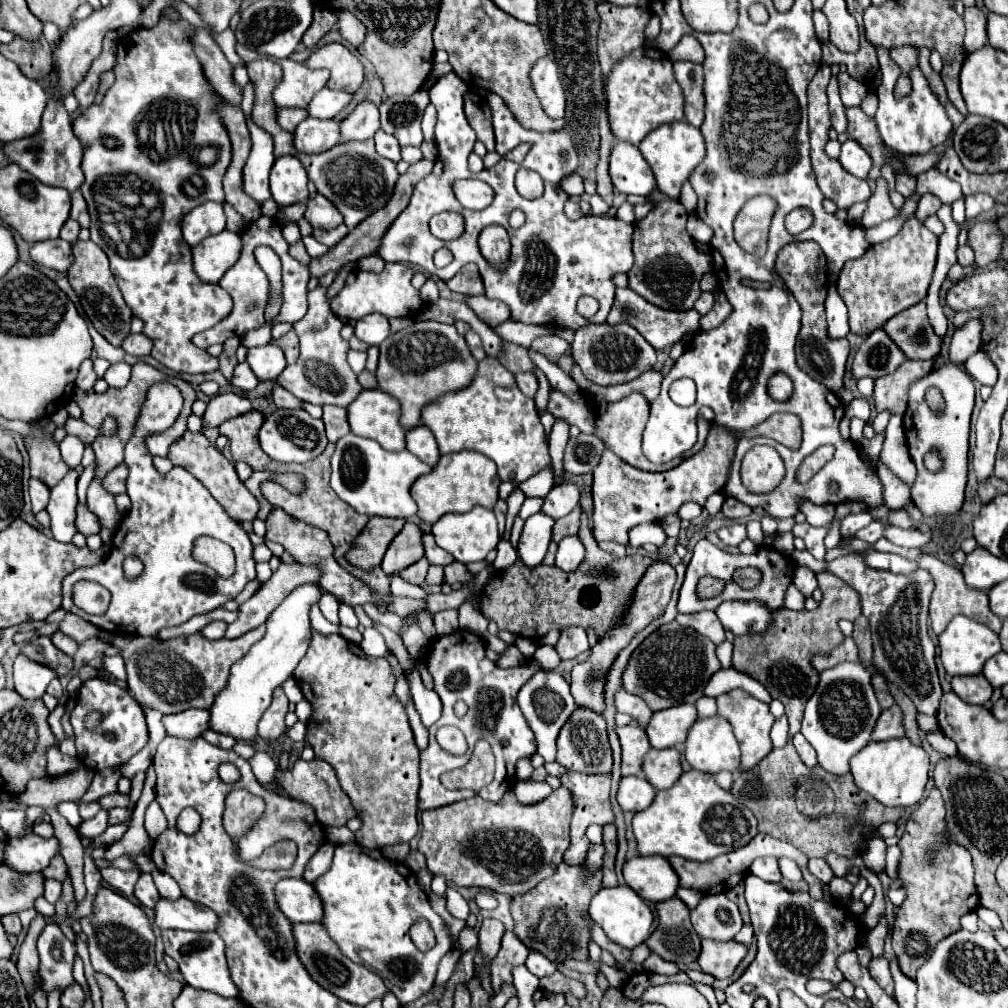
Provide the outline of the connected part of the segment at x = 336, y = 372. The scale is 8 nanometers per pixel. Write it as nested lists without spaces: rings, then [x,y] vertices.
[[[316,286],[308,292],[308,312],[302,320],[294,324],[294,330],[300,338],[300,358],[294,366],[288,366],[280,376],[278,384],[292,392],[296,398],[310,402],[310,404],[334,404],[334,406],[348,406],[362,390],[356,380],[356,374],[346,362],[346,354],[350,350],[348,342],[340,336],[342,320],[332,316],[326,286]]]

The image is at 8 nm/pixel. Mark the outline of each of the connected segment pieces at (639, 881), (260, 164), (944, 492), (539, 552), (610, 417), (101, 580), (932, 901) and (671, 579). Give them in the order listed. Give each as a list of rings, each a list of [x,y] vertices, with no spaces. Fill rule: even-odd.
[[[636,856],[624,864],[626,884],[648,902],[670,900],[678,890],[678,874],[664,856]]]
[[[246,118],[248,132],[250,132],[250,156],[244,166],[244,192],[258,200],[260,204],[265,200],[270,200],[270,186],[268,186],[268,174],[274,164],[274,142],[272,136],[254,124],[252,118]]]
[[[946,364],[918,378],[908,388],[908,408],[904,412],[904,434],[910,456],[918,468],[916,482],[912,486],[912,502],[916,508],[930,518],[952,518],[960,512],[964,502],[964,490],[968,482],[968,436],[970,416],[974,408],[974,382],[956,364]],[[936,388],[944,398],[944,410],[934,412],[926,404],[926,390]],[[936,450],[942,458],[942,468],[936,474],[926,474],[924,456]]]
[[[536,512],[530,518],[526,518],[518,544],[518,556],[526,566],[534,568],[542,562],[552,540],[552,526],[554,520],[544,512]]]
[[[632,392],[630,396],[608,404],[606,412],[600,416],[600,424],[596,424],[596,436],[600,436],[608,444],[608,450],[612,450],[616,456],[620,456],[624,462],[628,462],[636,468],[642,468],[642,470],[648,470],[648,472],[650,470],[660,472],[660,470],[668,470],[668,468],[678,466],[684,460],[684,456],[680,456],[676,460],[670,460],[666,464],[654,464],[644,456],[640,444],[642,444],[642,428],[644,428],[648,416],[650,416],[650,402],[646,400],[644,394]]]
[[[156,382],[148,388],[134,432],[124,450],[124,464],[130,468],[128,496],[132,500],[132,508],[114,530],[108,560],[90,568],[80,568],[64,578],[62,608],[96,624],[100,630],[112,634],[156,636],[164,628],[180,626],[196,614],[224,606],[228,600],[234,600],[250,580],[256,578],[252,542],[240,522],[230,518],[212,494],[184,468],[176,466],[168,474],[160,474],[152,464],[146,438],[168,430],[176,422],[182,404],[184,400],[180,390],[168,382]],[[198,536],[222,540],[234,550],[236,572],[230,578],[220,578],[210,566],[192,558],[192,546]],[[126,556],[138,556],[144,562],[144,574],[132,582],[126,580],[122,572]],[[78,580],[92,580],[110,590],[110,608],[102,616],[92,616],[72,604],[72,588]]]
[[[932,788],[928,798],[910,814],[906,830],[898,842],[902,858],[898,864],[898,880],[906,890],[904,902],[898,906],[894,918],[892,950],[900,970],[908,978],[916,978],[916,970],[934,952],[936,944],[960,930],[960,918],[974,912],[980,896],[974,884],[974,866],[970,854],[956,842],[948,846],[942,842],[946,834],[946,810],[938,788]]]
[[[656,562],[644,572],[644,576],[640,578],[640,582],[634,588],[634,596],[632,596],[632,602],[628,604],[628,608],[622,612],[622,616],[616,620],[616,624],[612,624],[612,628],[590,648],[588,660],[584,660],[572,668],[570,686],[572,686],[572,696],[574,696],[578,708],[588,708],[588,710],[594,710],[596,714],[604,712],[604,686],[606,686],[606,676],[608,676],[612,662],[616,660],[618,652],[622,648],[626,648],[640,630],[644,630],[652,620],[656,620],[664,614],[664,610],[670,602],[670,596],[672,596],[674,582],[676,582],[676,572],[668,562]]]

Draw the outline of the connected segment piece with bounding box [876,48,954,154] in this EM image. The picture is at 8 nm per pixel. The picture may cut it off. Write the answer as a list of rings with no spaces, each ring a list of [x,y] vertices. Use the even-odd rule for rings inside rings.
[[[878,50],[880,52],[880,70],[882,70],[882,84],[876,88],[876,94],[880,98],[880,106],[876,112],[876,124],[878,124],[878,132],[882,136],[882,140],[886,142],[886,146],[902,152],[902,154],[926,154],[928,150],[944,144],[954,126],[952,120],[946,114],[946,108],[942,106],[942,102],[938,100],[938,96],[930,90],[930,84],[926,80],[926,76],[920,72],[920,68],[914,68],[908,72],[908,78],[912,80],[912,94],[902,98],[902,100],[894,100],[894,84],[898,80],[898,76],[902,74],[900,66],[890,60],[888,50]]]

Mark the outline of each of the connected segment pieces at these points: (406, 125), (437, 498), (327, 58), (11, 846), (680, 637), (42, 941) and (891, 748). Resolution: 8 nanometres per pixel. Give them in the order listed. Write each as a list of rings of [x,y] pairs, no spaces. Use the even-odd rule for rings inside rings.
[[[428,90],[414,92],[410,96],[386,98],[380,106],[380,124],[386,134],[392,134],[400,146],[420,146],[422,130],[420,120],[424,108],[430,104]]]
[[[456,452],[442,456],[434,472],[418,478],[412,484],[410,492],[418,504],[418,518],[434,524],[440,516],[448,512],[464,514],[472,510],[476,504],[492,510],[498,500],[498,486],[500,478],[496,472],[496,464],[490,458],[484,458],[482,454],[476,452]]]
[[[326,44],[318,48],[308,60],[308,68],[328,68],[332,72],[328,88],[356,92],[364,82],[362,62],[342,44]]]
[[[28,834],[24,838],[10,838],[4,862],[12,864],[18,872],[44,870],[56,854],[60,854],[60,842],[54,836],[42,838],[38,834]]]
[[[670,622],[652,632],[634,650],[622,678],[624,688],[630,694],[640,696],[654,712],[658,712],[684,702],[694,704],[704,694],[704,686],[716,670],[720,670],[716,646],[696,630],[682,628],[678,622]]]
[[[58,924],[44,926],[36,948],[38,948],[38,956],[40,956],[38,974],[40,974],[42,990],[46,992],[46,996],[52,990],[64,992],[68,986],[72,986],[76,982],[72,978],[76,946],[62,934]]]
[[[896,738],[886,742],[870,742],[866,748],[862,748],[858,754],[852,756],[850,766],[854,782],[860,790],[868,792],[884,806],[908,808],[914,806],[924,794],[930,760],[924,748],[912,744],[908,738]]]

